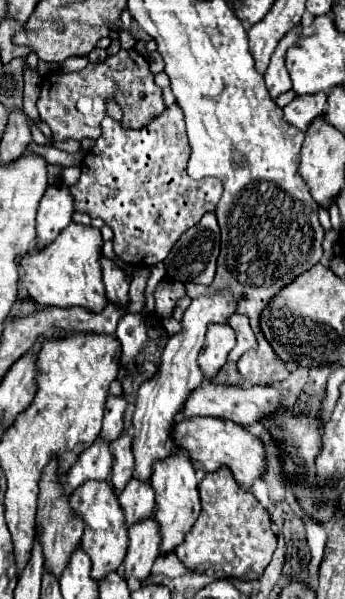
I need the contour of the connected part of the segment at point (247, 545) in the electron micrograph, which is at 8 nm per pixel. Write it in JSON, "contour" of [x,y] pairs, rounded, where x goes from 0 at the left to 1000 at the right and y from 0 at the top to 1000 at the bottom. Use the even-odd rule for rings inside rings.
{"contour":[[[664,781],[600,791],[577,808],[583,858],[536,902],[507,915],[519,935],[559,955],[635,952],[687,968],[745,968],[803,915],[803,895],[786,885],[780,858],[728,825],[728,818],[681,808]]]}

